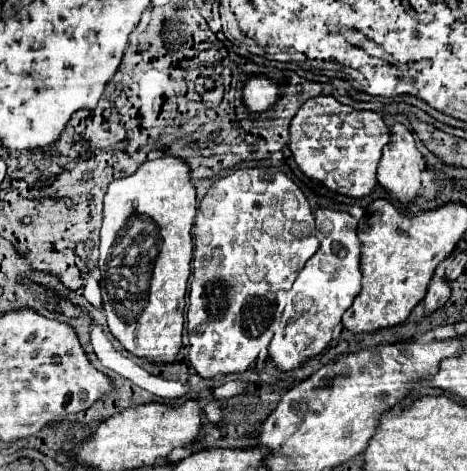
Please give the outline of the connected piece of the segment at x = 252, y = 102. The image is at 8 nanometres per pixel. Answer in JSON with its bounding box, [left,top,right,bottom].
[243,75,283,115]

